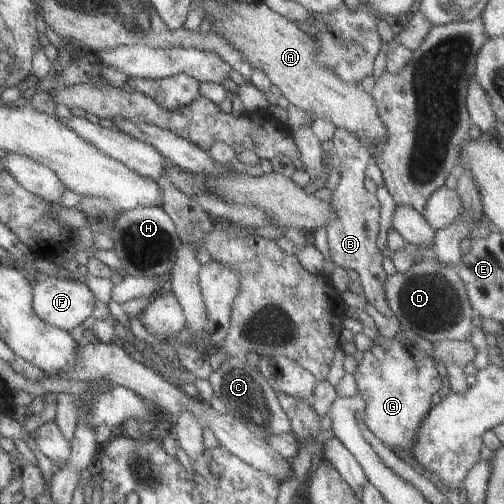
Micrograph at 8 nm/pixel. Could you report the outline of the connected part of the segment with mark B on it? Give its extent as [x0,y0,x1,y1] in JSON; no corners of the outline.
[325,128,391,319]

